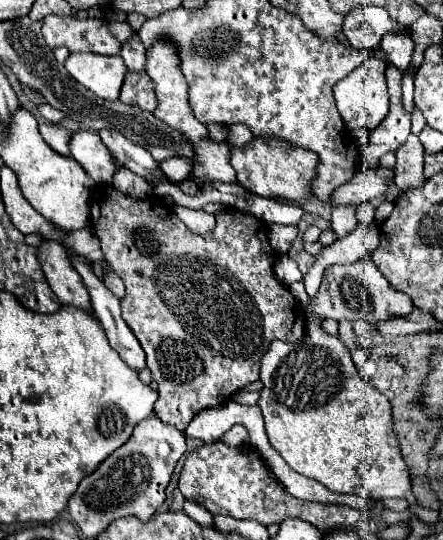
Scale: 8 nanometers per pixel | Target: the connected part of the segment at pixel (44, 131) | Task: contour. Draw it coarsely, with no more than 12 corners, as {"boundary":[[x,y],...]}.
{"boundary":[[41,123],[39,133],[55,153],[71,155],[67,141],[73,131]]}

